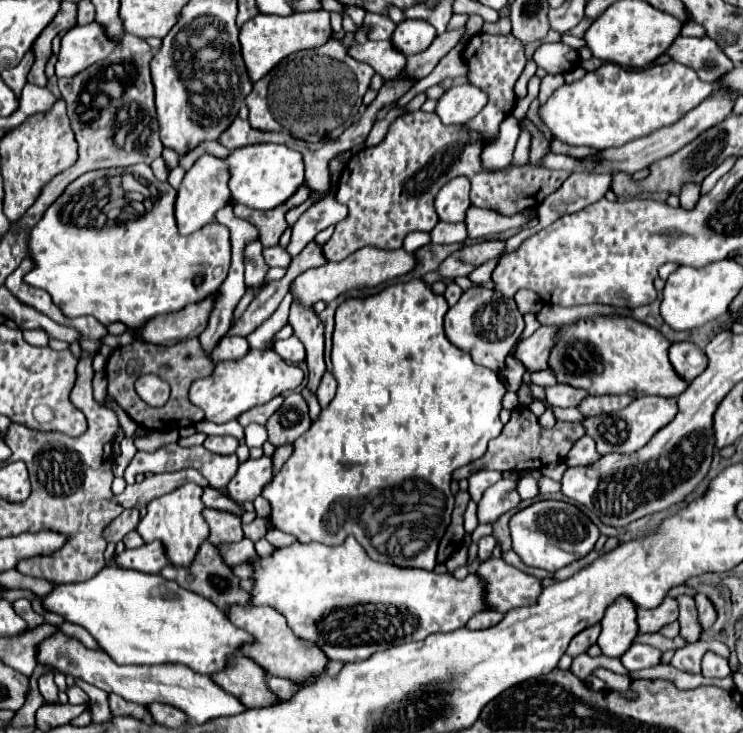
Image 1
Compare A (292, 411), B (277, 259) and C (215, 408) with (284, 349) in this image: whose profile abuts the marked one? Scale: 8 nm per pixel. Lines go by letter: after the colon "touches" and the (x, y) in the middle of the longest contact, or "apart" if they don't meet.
A: apart
B: apart
C: touches (284, 359)

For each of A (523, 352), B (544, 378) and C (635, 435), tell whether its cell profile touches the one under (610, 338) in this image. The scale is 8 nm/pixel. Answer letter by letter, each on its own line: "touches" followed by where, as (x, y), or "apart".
A: touches (553, 346)
B: touches (554, 373)
C: touches (654, 395)

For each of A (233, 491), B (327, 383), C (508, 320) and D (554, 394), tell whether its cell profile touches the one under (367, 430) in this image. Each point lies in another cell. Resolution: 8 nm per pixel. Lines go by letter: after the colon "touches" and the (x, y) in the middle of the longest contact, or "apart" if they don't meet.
A: touches (265, 484)
B: touches (335, 390)
C: touches (464, 349)
D: apart

